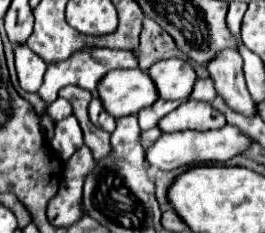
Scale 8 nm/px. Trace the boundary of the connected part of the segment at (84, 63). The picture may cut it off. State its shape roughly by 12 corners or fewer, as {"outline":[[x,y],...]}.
{"outline":[[84,48],[48,64],[38,96],[60,88],[94,92],[110,70],[136,68],[130,50]]}

